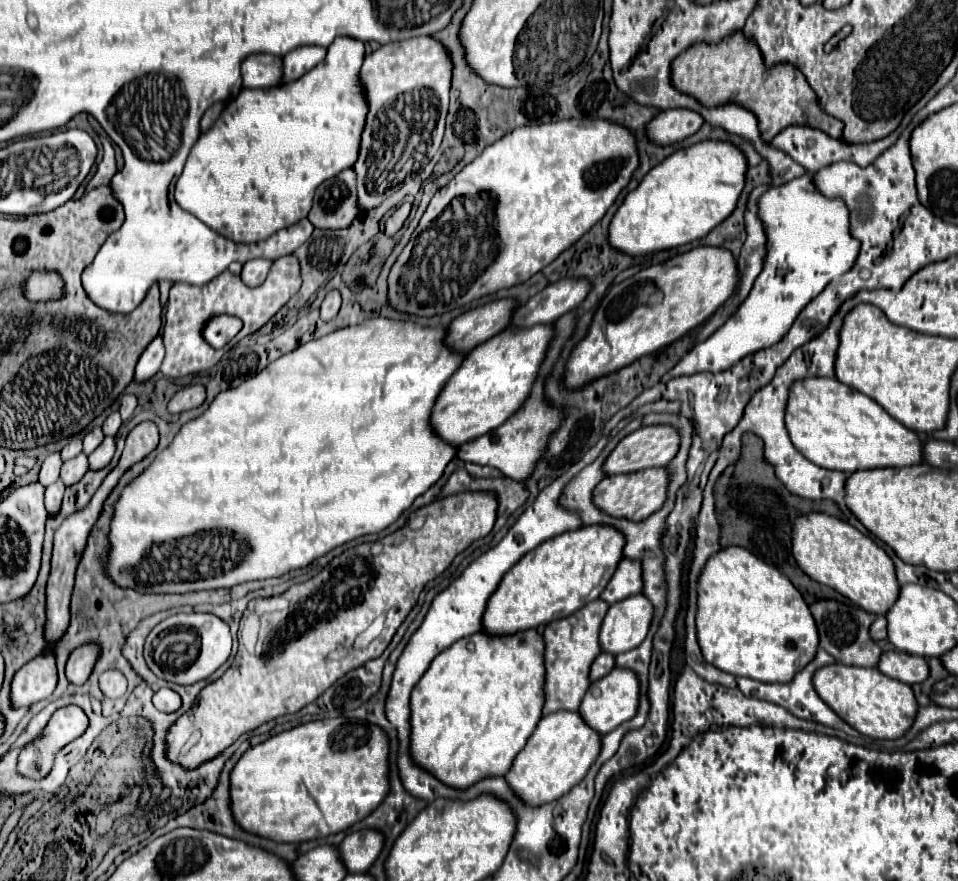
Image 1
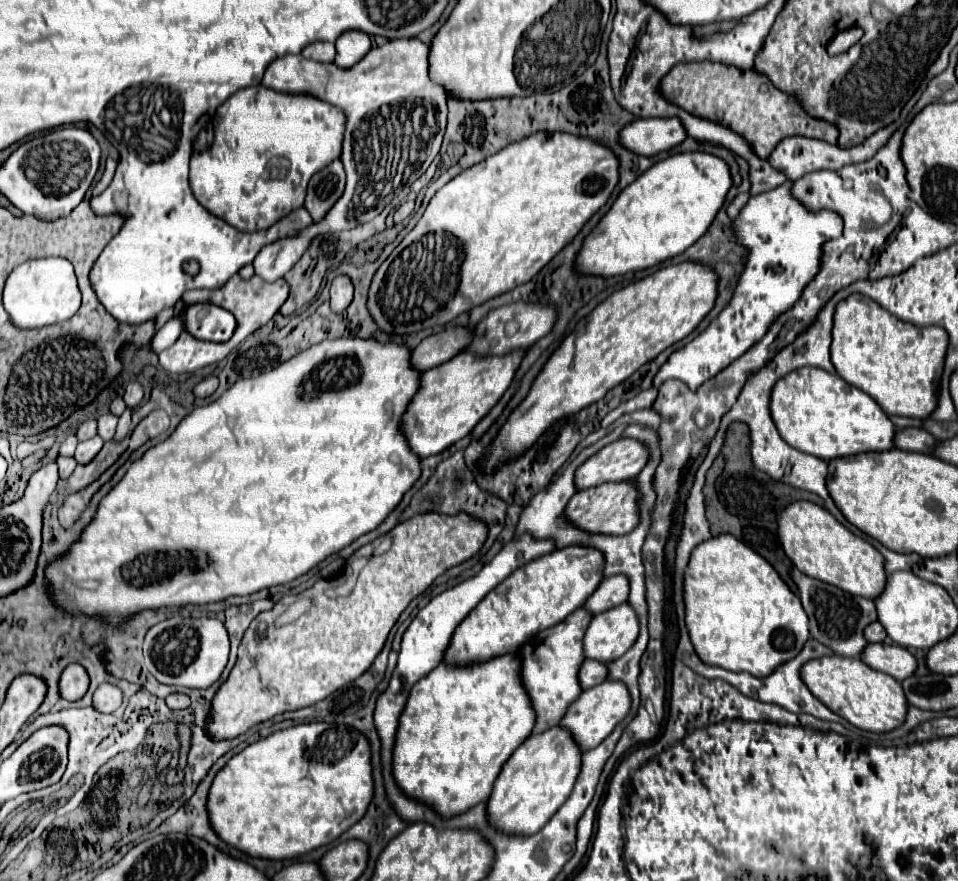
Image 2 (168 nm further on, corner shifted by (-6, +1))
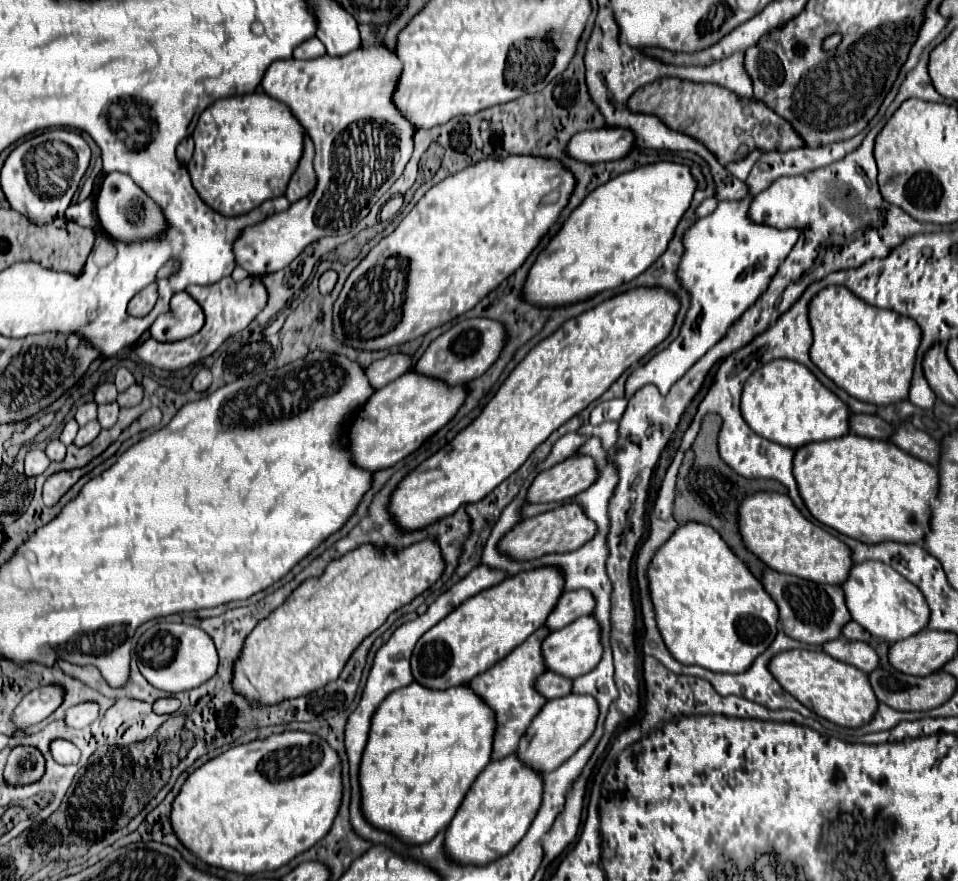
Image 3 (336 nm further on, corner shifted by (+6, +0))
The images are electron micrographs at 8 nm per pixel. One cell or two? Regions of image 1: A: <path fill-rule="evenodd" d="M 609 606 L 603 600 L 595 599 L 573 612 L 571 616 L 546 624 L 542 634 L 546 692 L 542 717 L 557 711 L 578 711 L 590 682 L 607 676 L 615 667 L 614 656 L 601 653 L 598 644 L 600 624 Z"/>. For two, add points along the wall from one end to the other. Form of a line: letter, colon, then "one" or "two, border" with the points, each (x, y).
A: two, border (601, 653), (589, 666), (588, 679), (590, 681)

